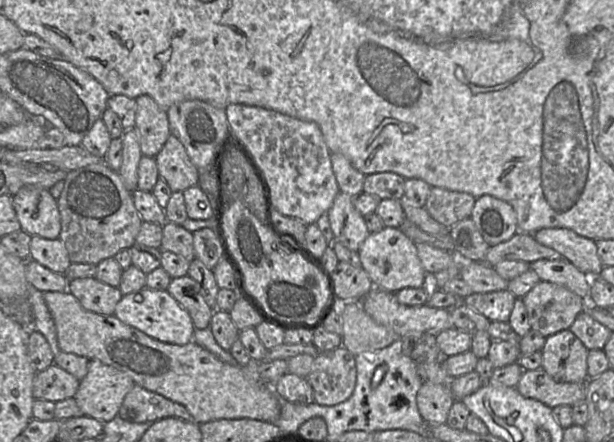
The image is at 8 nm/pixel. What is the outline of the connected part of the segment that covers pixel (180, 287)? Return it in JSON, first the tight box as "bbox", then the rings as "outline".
{"bbox":[167,275,214,329],"outline":[[[188,275],[173,278],[167,291],[189,313],[195,329],[209,327],[214,309],[207,305],[194,279]]]}

